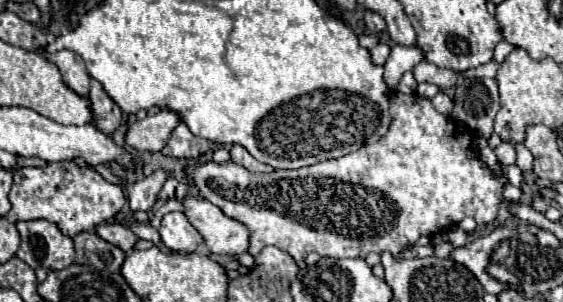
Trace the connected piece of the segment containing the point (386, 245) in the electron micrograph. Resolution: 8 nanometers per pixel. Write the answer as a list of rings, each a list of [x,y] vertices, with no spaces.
[[[393,93],[389,97],[389,113],[393,113],[393,121],[385,137],[339,159],[321,161],[295,171],[271,171],[257,175],[233,161],[225,165],[205,161],[189,165],[187,171],[193,175],[201,197],[249,229],[251,237],[247,251],[253,257],[257,257],[257,253],[261,253],[267,245],[287,251],[295,261],[305,259],[311,251],[331,259],[363,259],[371,251],[391,251],[399,257],[399,253],[405,247],[413,247],[421,235],[431,237],[443,233],[457,225],[463,217],[473,217],[479,225],[493,223],[503,201],[503,183],[507,179],[503,175],[493,177],[491,169],[475,157],[471,149],[471,133],[451,121],[451,117],[435,111],[431,101],[419,95]]]

